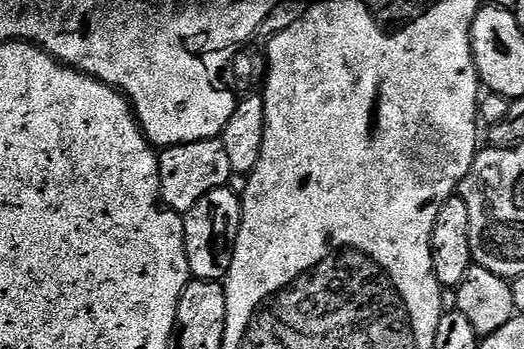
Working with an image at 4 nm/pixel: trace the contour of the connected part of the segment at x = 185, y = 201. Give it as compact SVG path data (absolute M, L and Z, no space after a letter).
M206 138L180 146L169 146L159 159L161 177L161 201L168 210L186 216L189 211L209 192L219 186L227 186L235 169L225 144L219 138Z

